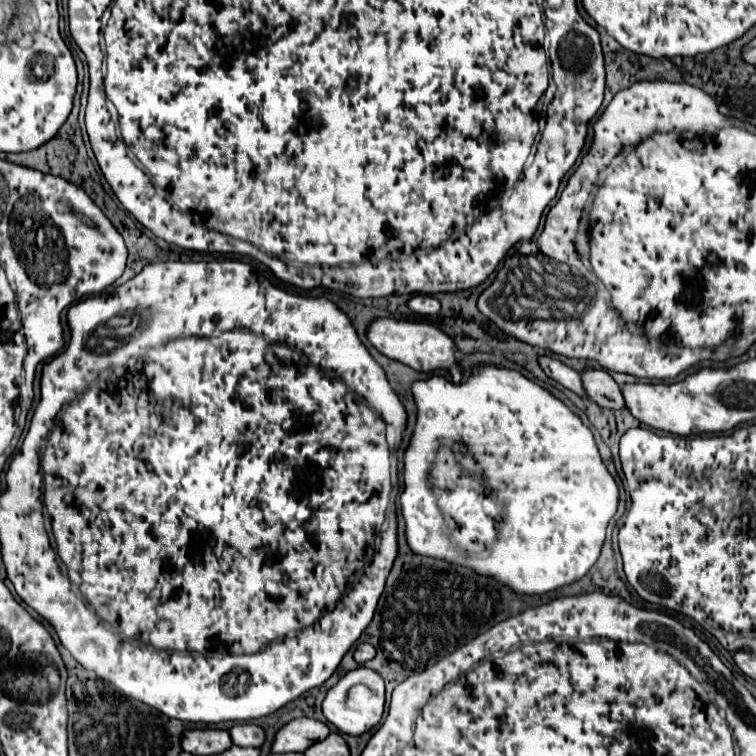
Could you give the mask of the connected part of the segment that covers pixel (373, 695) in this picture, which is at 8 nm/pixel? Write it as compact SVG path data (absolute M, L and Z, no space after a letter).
M358 667L354 671L348 671L338 685L334 685L328 693L326 699L322 701L322 713L324 717L340 731L346 735L362 735L370 731L372 727L378 725L380 717L384 711L384 681L376 671Z

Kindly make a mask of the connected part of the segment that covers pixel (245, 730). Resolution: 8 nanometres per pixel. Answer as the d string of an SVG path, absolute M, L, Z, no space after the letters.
M252 723L234 725L228 733L232 737L232 743L238 747L260 747L264 743L264 731Z

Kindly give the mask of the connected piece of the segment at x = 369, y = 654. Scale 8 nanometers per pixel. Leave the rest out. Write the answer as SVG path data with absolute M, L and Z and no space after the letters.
M360 643L358 647L356 647L356 651L354 651L354 661L358 663L358 665L364 665L368 659L372 659L374 657L374 647L370 645L370 643Z

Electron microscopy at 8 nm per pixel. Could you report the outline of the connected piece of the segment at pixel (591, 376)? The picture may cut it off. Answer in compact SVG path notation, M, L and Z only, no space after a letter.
M584 369L580 373L582 387L590 401L606 409L622 409L624 397L620 393L618 383L604 369Z

